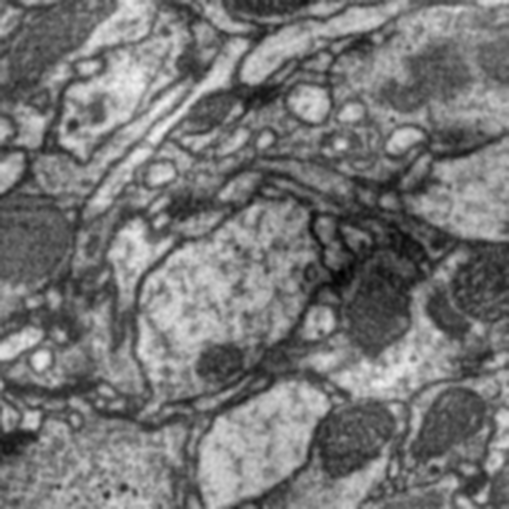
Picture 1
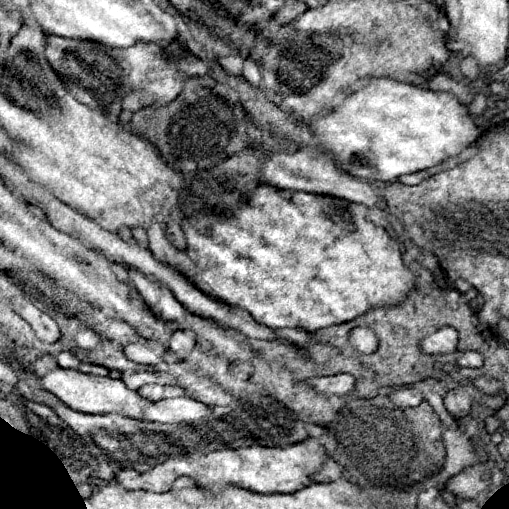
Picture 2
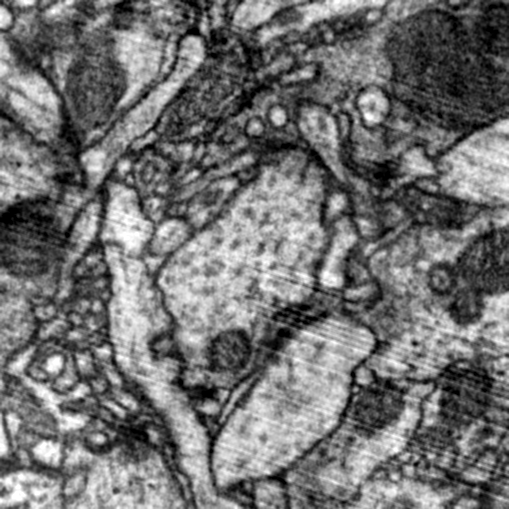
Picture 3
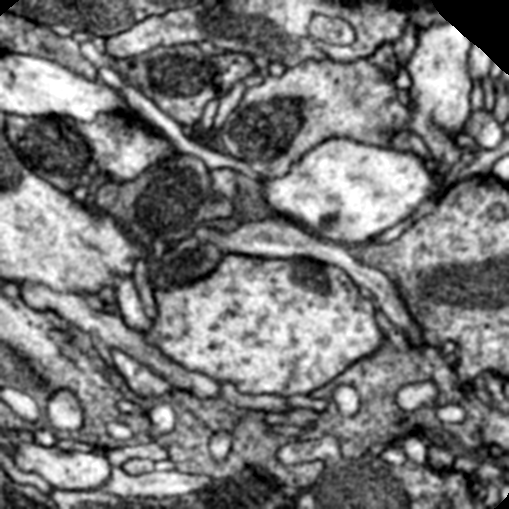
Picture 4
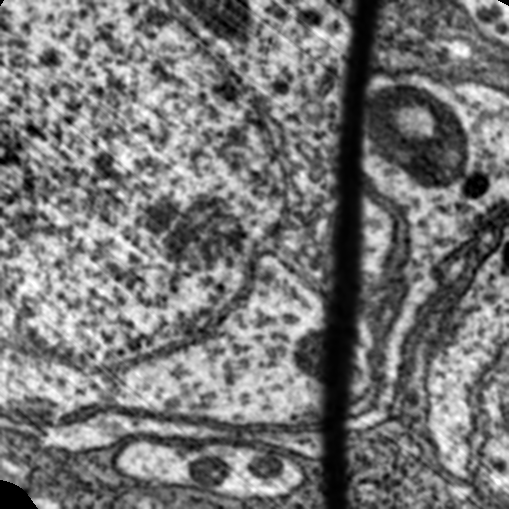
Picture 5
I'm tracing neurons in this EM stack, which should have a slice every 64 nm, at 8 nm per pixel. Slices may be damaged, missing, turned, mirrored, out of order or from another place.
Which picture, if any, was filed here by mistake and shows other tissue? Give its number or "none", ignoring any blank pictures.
5

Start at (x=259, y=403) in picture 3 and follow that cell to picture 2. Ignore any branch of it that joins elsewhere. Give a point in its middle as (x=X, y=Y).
(x=382, y=129)

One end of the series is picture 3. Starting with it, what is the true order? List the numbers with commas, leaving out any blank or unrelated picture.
3, 1, 4, 2

